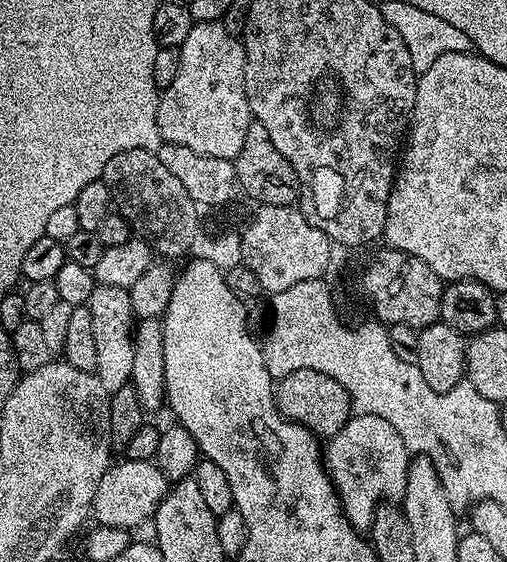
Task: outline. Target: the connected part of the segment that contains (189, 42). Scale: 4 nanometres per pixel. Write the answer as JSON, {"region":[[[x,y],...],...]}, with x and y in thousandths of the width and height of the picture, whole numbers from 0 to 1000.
{"region":[[[393,36],[355,71],[355,125],[312,174],[312,238],[327,256],[355,256],[389,270],[464,286],[481,260],[481,238],[497,219],[493,176],[485,165],[485,85],[464,59],[428,36]]]}

